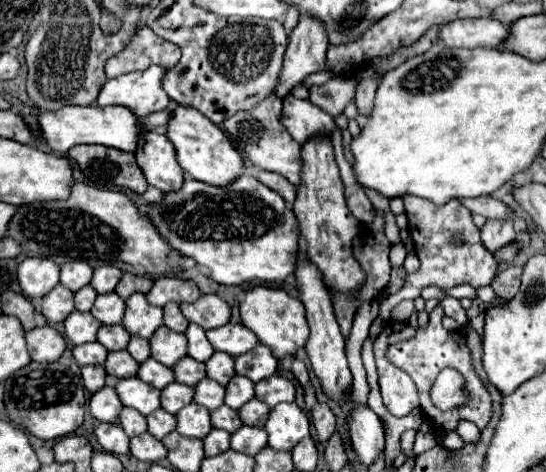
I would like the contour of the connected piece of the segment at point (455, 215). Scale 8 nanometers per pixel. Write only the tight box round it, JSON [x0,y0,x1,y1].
[379,193,497,321]

